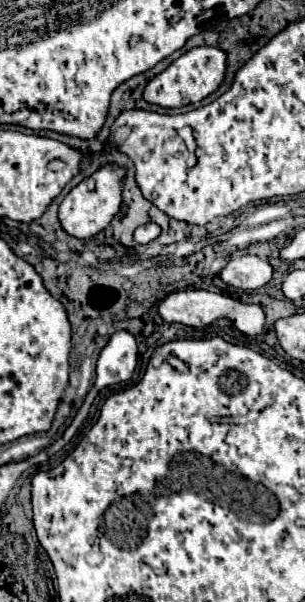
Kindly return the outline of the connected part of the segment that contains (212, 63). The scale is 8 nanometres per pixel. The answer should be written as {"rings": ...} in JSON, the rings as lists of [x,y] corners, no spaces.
{"rings":[[[195,47],[181,55],[177,61],[173,61],[163,73],[159,73],[155,79],[149,81],[145,87],[145,101],[161,107],[183,107],[189,103],[197,103],[219,89],[219,85],[225,81],[225,69],[227,69],[227,53],[217,47]]]}

